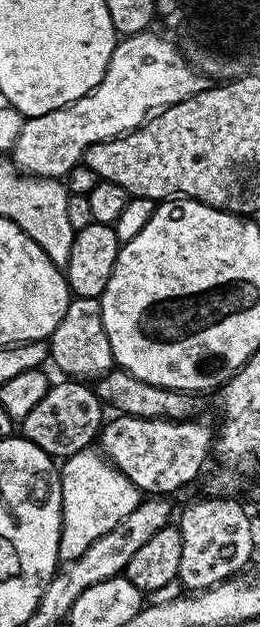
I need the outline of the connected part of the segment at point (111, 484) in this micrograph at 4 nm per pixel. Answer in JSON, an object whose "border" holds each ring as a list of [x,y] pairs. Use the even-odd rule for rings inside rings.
{"border":[[[94,450],[77,452],[65,457],[60,464],[62,477],[62,529],[58,543],[58,559],[62,562],[76,560],[100,534],[108,534],[116,522],[128,518],[136,510],[140,493],[138,487],[115,464]]]}

